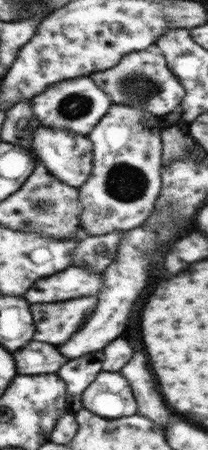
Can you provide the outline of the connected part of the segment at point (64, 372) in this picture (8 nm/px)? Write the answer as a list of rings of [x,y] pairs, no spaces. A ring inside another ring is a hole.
[[[99,350],[95,353],[85,354],[79,359],[67,361],[57,372],[66,383],[67,410],[69,412],[75,413],[84,407],[83,392],[95,380],[95,374],[99,374],[103,370],[103,354]]]

